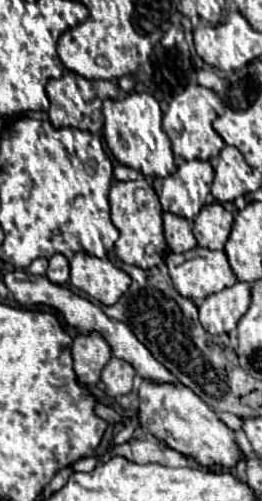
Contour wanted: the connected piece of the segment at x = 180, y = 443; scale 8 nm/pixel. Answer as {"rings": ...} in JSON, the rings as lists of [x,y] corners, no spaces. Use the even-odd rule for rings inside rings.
{"rings":[[[144,378],[138,388],[138,396],[140,396],[140,426],[158,440],[162,440],[166,446],[174,448],[176,452],[194,456],[202,466],[218,464],[232,468],[242,458],[242,450],[236,444],[234,432],[190,388],[170,382],[160,384]]]}

